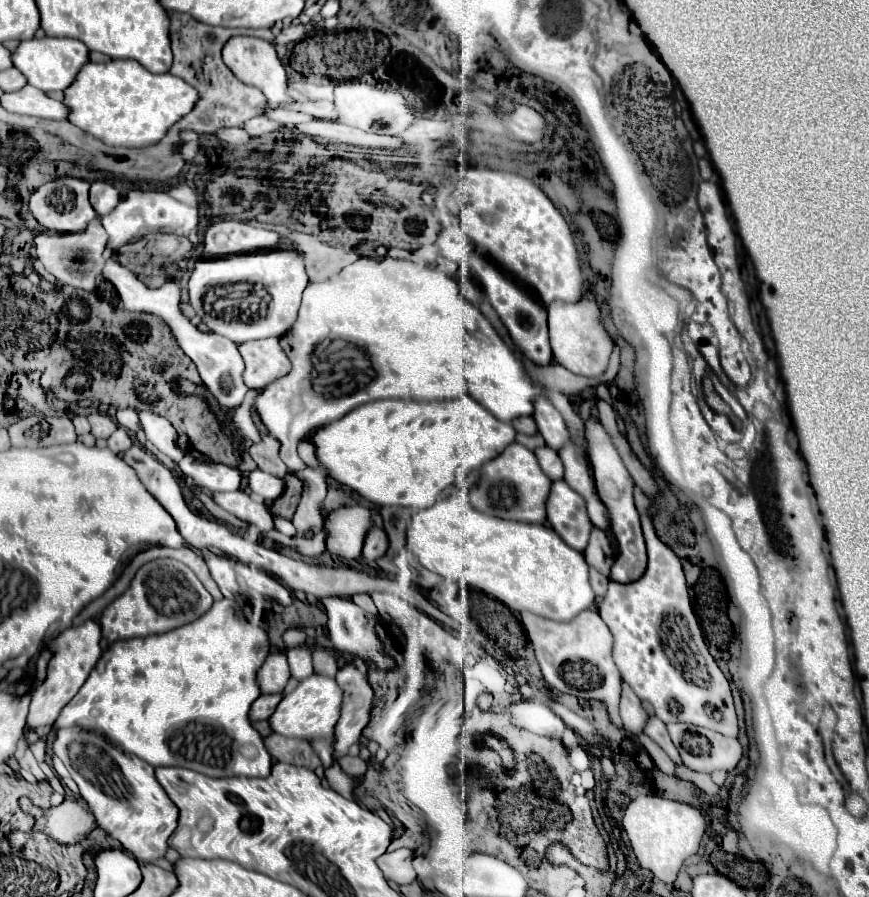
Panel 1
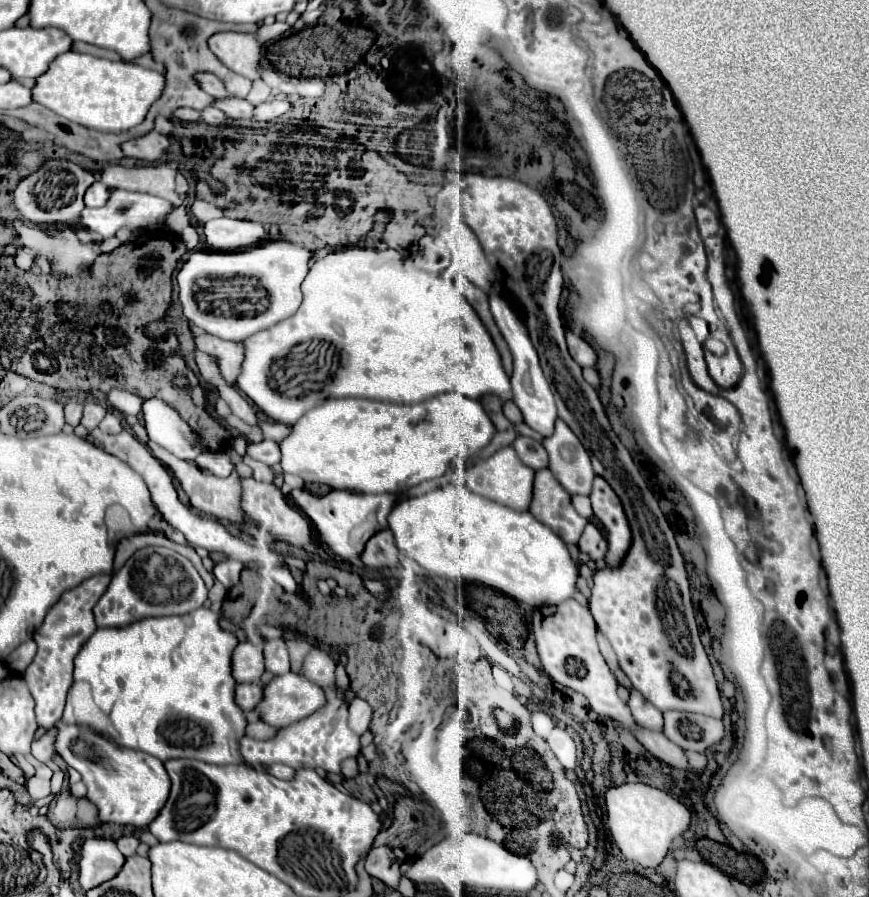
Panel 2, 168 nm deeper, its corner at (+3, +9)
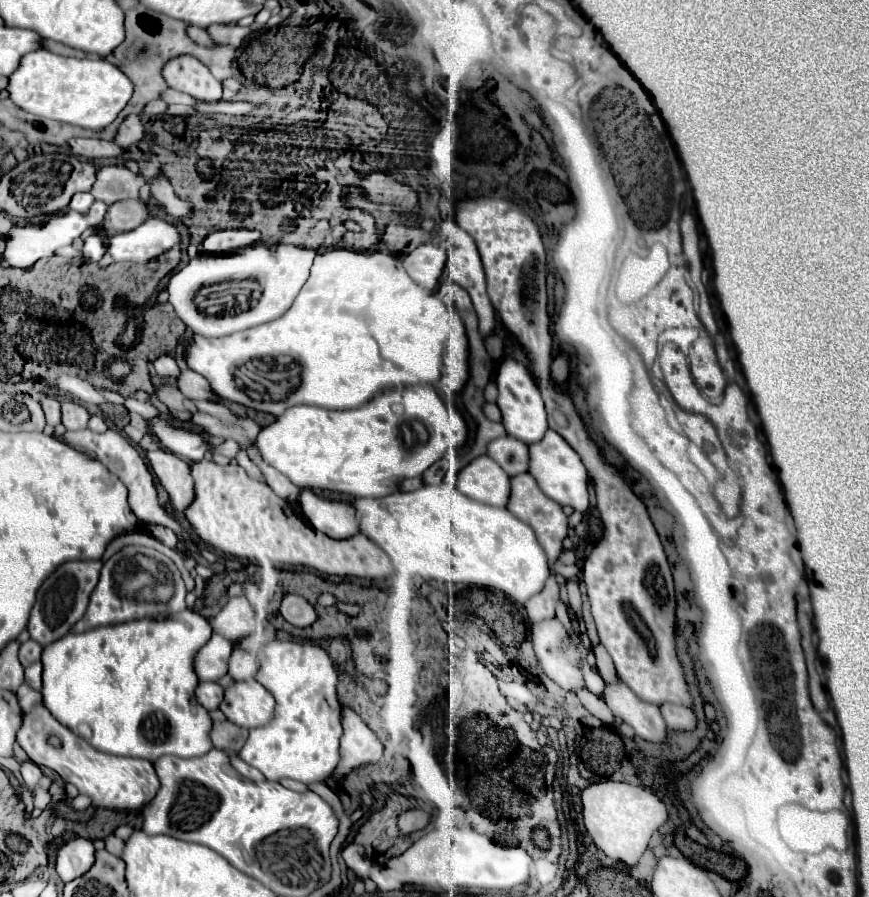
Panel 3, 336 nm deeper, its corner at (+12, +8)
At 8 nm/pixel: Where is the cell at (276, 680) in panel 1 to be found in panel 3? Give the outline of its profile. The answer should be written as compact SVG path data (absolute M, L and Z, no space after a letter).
M213 633L209 643L195 657L195 671L201 681L219 681L225 677L225 667L235 645L225 637Z

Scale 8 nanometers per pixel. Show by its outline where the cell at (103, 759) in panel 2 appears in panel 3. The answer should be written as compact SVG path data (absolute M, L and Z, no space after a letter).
M37 705L31 713L25 713L23 727L17 733L17 743L27 751L31 761L57 771L65 781L73 783L79 793L89 795L93 807L139 811L157 795L157 789L161 787L149 761L97 751L85 743L83 737L61 725L43 705Z

